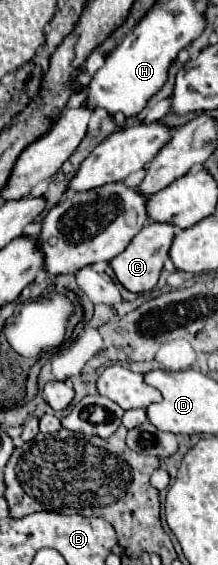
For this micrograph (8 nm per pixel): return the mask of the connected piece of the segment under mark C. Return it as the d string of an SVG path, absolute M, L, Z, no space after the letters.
M151 220L133 240L131 244L111 260L111 268L117 276L117 280L131 292L143 292L155 288L159 274L163 270L165 260L169 258L169 248L175 238L175 226L169 222L155 222Z

